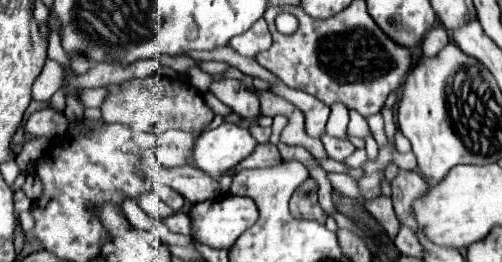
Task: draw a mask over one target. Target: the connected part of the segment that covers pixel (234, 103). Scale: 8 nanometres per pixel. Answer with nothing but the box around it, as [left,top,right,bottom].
[209,78,259,128]

